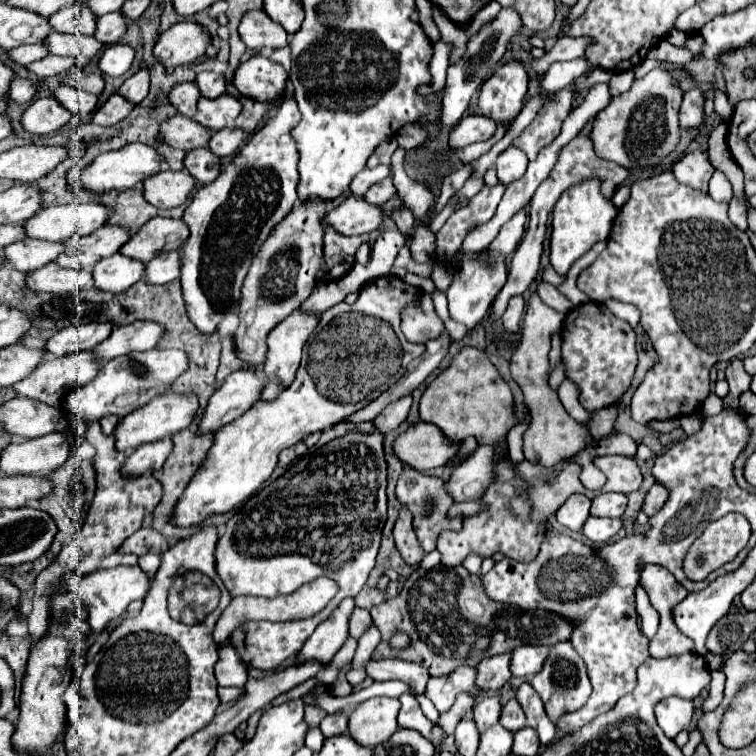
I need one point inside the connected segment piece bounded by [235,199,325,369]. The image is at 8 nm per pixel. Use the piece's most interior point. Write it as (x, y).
(285, 271)

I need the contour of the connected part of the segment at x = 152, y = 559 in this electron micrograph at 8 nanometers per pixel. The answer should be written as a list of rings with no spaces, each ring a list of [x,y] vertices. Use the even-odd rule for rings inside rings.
[[[153,553],[139,557],[139,567],[141,567],[141,571],[143,571],[145,575],[153,577],[153,575],[157,573],[157,569],[159,569],[159,559],[161,559],[161,557],[159,557],[159,555],[153,555]]]

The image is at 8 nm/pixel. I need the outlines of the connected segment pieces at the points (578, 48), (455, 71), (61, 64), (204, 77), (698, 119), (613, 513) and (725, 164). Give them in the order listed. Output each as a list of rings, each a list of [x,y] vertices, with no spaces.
[[[561,37],[551,51],[547,51],[541,59],[533,59],[531,61],[531,69],[539,75],[543,75],[553,63],[557,61],[573,61],[581,55],[585,55],[585,47],[589,45],[589,41],[585,41],[583,37],[575,39],[575,37]]]
[[[503,7],[495,19],[491,19],[485,27],[481,27],[481,31],[477,35],[473,35],[467,41],[467,49],[465,49],[463,57],[447,69],[447,83],[445,83],[445,95],[443,95],[443,121],[441,121],[443,125],[453,127],[461,119],[463,111],[469,105],[471,95],[485,83],[487,77],[493,75],[493,69],[503,59],[507,45],[519,33],[521,27],[523,27],[523,23],[521,23],[519,13],[513,11],[513,7],[509,7],[509,9]]]
[[[47,55],[41,61],[35,61],[31,65],[27,65],[29,71],[33,71],[39,77],[51,77],[51,75],[59,75],[65,73],[67,69],[71,69],[75,63],[85,65],[85,59],[73,59],[73,57],[57,57],[57,55]]]
[[[203,71],[197,75],[195,83],[197,83],[203,97],[219,97],[225,93],[225,77],[221,73]]]
[[[693,89],[685,93],[681,111],[679,111],[679,125],[681,129],[689,129],[689,127],[699,127],[703,125],[705,117],[703,117],[703,93]]]
[[[601,493],[593,499],[591,515],[593,517],[621,517],[627,507],[627,497],[623,493]]]
[[[721,123],[717,129],[713,129],[711,137],[709,137],[709,157],[715,169],[723,171],[727,175],[727,179],[733,185],[733,193],[739,197],[743,197],[743,171],[741,167],[731,159],[731,153],[727,149],[725,143],[725,135],[727,135],[727,125]]]

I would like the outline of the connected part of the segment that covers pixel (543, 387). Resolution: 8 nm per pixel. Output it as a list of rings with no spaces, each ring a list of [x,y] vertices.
[[[533,291],[531,299],[529,299],[529,307],[523,315],[519,347],[515,349],[515,353],[509,361],[511,377],[521,387],[521,391],[525,395],[525,403],[531,411],[531,423],[529,423],[527,431],[523,433],[525,459],[537,461],[545,467],[547,465],[553,467],[563,457],[575,455],[577,451],[585,449],[591,443],[591,435],[589,435],[587,427],[577,423],[573,417],[569,417],[569,413],[565,413],[557,393],[549,387],[549,357],[547,355],[549,355],[549,349],[551,349],[551,335],[561,329],[563,321],[565,321],[565,315],[547,307],[539,299],[537,291]]]

